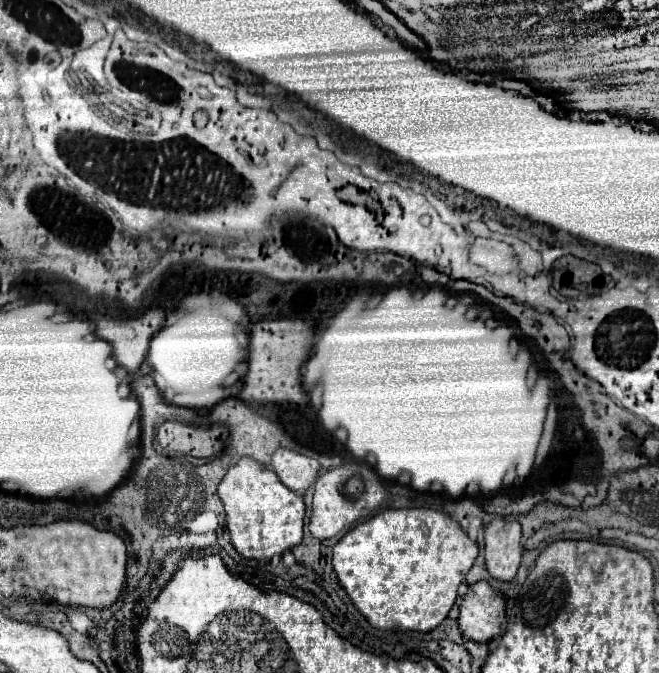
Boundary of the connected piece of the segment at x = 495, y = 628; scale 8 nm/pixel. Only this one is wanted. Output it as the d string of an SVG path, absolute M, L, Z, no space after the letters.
M479 580L469 586L469 592L463 596L459 610L461 614L457 624L463 636L473 642L489 642L501 632L501 622L505 620L505 598L497 590L493 590L485 580Z

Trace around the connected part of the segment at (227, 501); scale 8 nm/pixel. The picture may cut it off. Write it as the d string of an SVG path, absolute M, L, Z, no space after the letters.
M243 456L235 466L227 470L219 482L217 494L227 514L225 526L231 534L231 544L245 558L273 558L301 542L305 518L303 498L285 488L271 468Z

